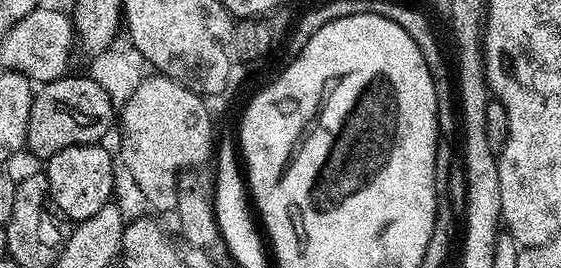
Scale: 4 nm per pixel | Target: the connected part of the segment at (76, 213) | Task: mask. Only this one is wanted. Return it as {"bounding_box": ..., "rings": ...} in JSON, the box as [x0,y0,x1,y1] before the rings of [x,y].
{"bounding_box":[44,143,116,222],"rings":[[[101,143],[96,144],[81,144],[80,146],[68,146],[68,150],[60,150],[60,154],[56,154],[55,156],[51,156],[49,160],[45,161],[44,171],[46,173],[46,177],[48,178],[48,186],[50,187],[50,196],[56,202],[56,206],[58,207],[59,212],[62,213],[63,216],[66,217],[67,220],[71,222],[77,222],[80,220],[87,220],[88,218],[92,218],[95,216],[103,206],[108,203],[111,203],[112,197],[110,196],[114,192],[114,162],[116,166],[116,160],[113,156],[110,157],[110,152],[103,146]]]}

